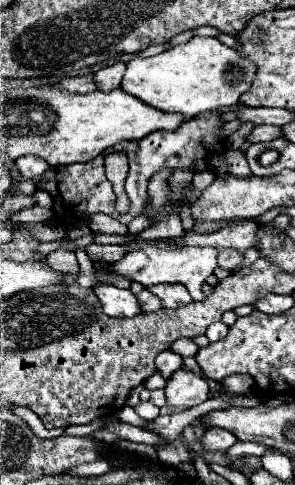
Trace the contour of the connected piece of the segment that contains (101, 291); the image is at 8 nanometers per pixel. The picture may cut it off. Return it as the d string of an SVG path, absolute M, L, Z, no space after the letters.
M97 284L95 294L103 304L103 312L115 318L133 318L141 312L141 306L131 290L121 290L111 284Z

